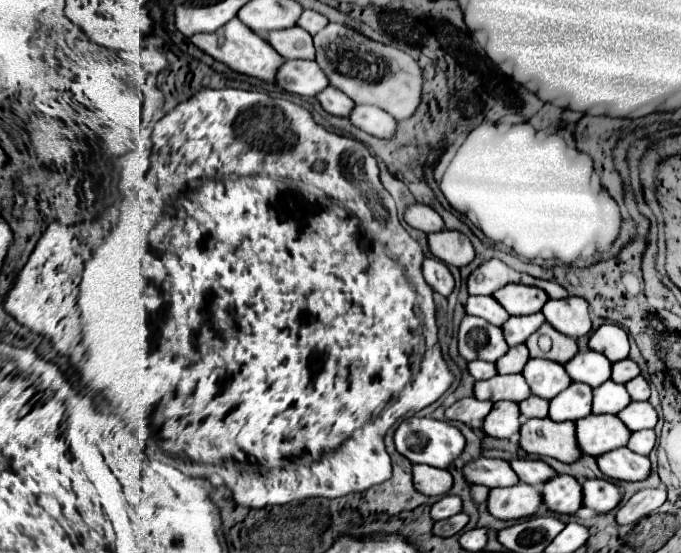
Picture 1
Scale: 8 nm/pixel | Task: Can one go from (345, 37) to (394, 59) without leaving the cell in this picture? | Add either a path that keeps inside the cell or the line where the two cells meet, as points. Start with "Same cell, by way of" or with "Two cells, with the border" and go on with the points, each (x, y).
Same cell, by way of (369, 45)

